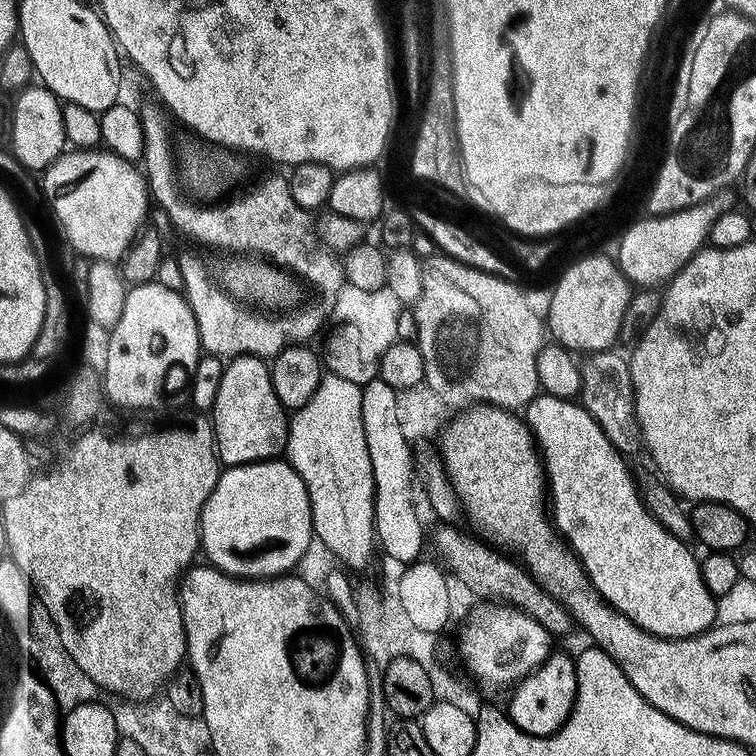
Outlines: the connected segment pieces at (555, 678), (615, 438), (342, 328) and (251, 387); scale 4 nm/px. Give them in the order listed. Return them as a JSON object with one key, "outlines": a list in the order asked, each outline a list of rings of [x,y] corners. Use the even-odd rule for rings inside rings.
{"outlines":[[[[560,650],[553,651],[552,655],[546,658],[546,662],[542,662],[542,666],[538,666],[528,675],[525,680],[520,681],[511,689],[512,697],[506,703],[506,711],[508,717],[526,734],[531,736],[552,736],[559,730],[568,720],[568,716],[572,713],[572,707],[576,701],[576,662],[575,659]]],[[[616,350],[591,353],[581,363],[582,386],[580,404],[602,427],[603,433],[620,454],[640,454],[643,440],[640,436],[640,424],[636,418],[636,395],[633,388],[633,376],[630,374],[630,362]]],[[[347,282],[337,290],[334,303],[332,329],[324,340],[324,352],[322,348],[323,367],[331,375],[346,378],[346,382],[367,386],[380,375],[382,354],[396,344],[402,305],[388,288],[361,290],[359,286],[350,286]]],[[[234,356],[224,365],[217,397],[210,409],[212,429],[216,435],[216,454],[221,465],[258,464],[261,460],[275,460],[285,451],[288,443],[289,413],[278,402],[270,382],[269,365],[258,356]]]]}

